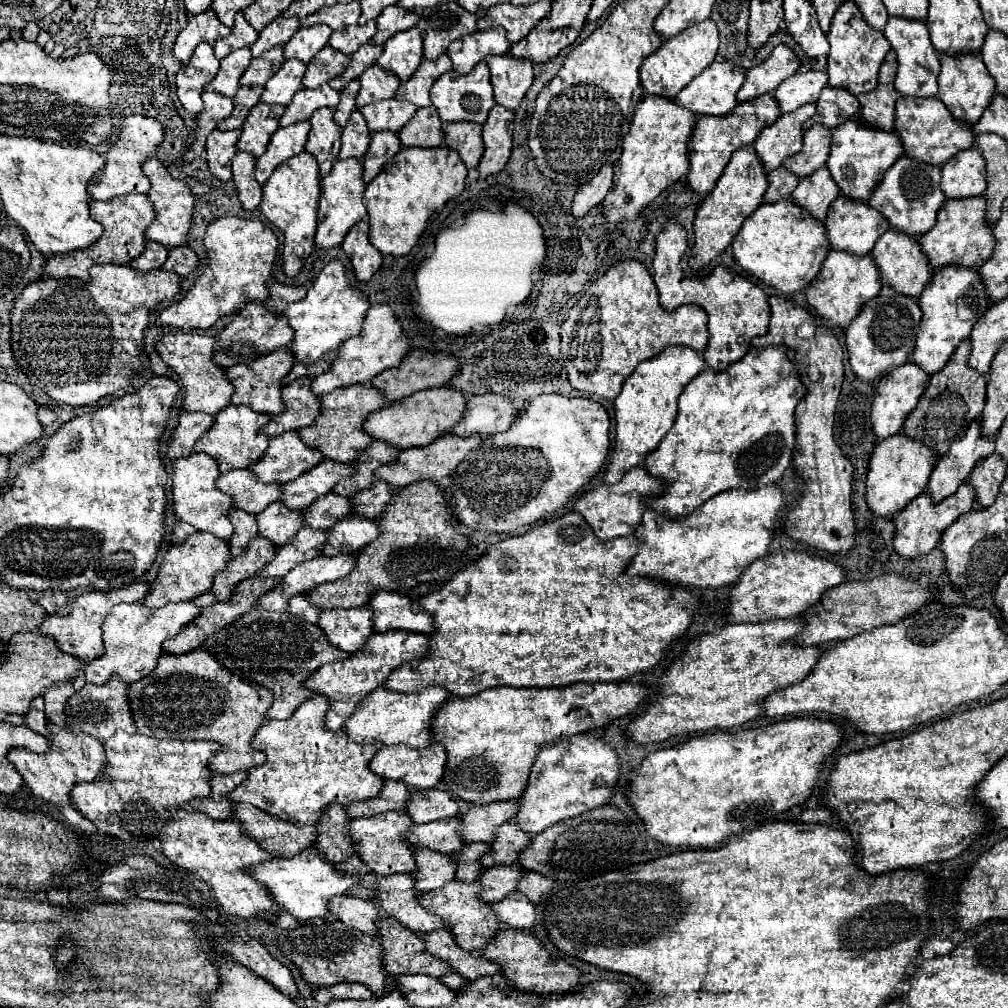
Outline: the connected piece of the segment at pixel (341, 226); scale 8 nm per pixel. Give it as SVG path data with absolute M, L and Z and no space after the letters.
M344 159L336 161L332 171L322 179L322 199L318 207L318 231L316 231L316 247L328 249L336 247L344 241L348 229L362 221L366 217L366 205L364 205L364 191L366 183L362 179L362 161L356 159Z

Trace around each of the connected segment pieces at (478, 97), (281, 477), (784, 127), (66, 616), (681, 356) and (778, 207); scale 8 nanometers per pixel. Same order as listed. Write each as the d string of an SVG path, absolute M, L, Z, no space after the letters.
M482 61L478 63L468 75L460 75L456 71L444 73L440 79L430 89L430 99L434 107L438 109L438 115L442 121L474 121L474 123L484 123L490 109L494 107L494 97L492 97L492 85L490 85L490 73L488 65Z
M288 431L272 437L264 457L250 469L264 483L290 483L320 461L324 461L320 451L304 445L298 431Z
M808 103L800 109L780 115L780 119L766 127L758 139L754 141L754 151L760 155L764 169L772 171L782 165L782 161L802 149L804 121L808 121L816 113L816 105Z
M132 583L128 587L122 589L112 589L112 591L90 591L84 593L80 597L76 597L74 601L70 601L68 605L64 605L62 609L58 609L58 613L48 615L44 619L44 623L40 625L40 633L46 637L52 637L58 641L60 649L66 653L72 653L80 659L94 659L98 657L100 651L104 651L104 641L102 641L102 629L100 625L104 623L104 617L110 613L110 609L118 603L136 603L142 601L146 595L150 593L150 583Z
M668 345L660 355L646 359L636 367L636 371L624 381L620 395L614 399L616 441L604 471L606 483L614 485L624 477L628 469L644 465L644 459L658 447L658 443L672 429L678 413L680 393L704 369L706 363L702 355L684 345Z
M792 199L776 203L762 203L742 225L732 241L732 253L742 269L762 279L766 285L782 293L794 293L810 285L818 275L822 261L828 253L828 237L824 237L822 223L796 205Z

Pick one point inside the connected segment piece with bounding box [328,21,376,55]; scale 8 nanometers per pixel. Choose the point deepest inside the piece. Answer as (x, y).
(347, 40)

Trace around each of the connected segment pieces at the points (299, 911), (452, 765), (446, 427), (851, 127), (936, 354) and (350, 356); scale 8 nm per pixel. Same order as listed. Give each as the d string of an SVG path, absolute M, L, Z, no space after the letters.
M316 847L304 849L292 859L280 857L280 859L272 859L266 863L258 863L250 871L256 881L266 885L266 889L274 895L280 907L300 921L324 917L330 911L328 903L332 901L332 897L346 895L348 889L360 885L360 877L338 871L332 863L324 861L324 853L320 853Z
M576 683L568 687L492 687L472 697L450 697L436 713L432 725L436 741L444 745L448 763L444 771L446 787L460 799L472 803L494 803L520 799L528 787L528 773L542 747L556 743L560 737L604 727L620 717L630 715L648 697L648 687L640 683Z
M450 387L424 389L420 393L404 397L396 403L390 403L388 407L382 407L380 411L372 413L364 423L364 431L372 433L374 439L382 439L382 441L402 447L402 449L424 447L424 445L430 445L432 441L436 441L442 433L452 431L452 427L456 427L462 421L466 401L468 401L468 395L464 395L458 389L450 389Z
M850 119L844 125L832 129L832 151L826 167L830 169L832 179L844 195L866 203L872 195L872 189L880 183L880 177L884 177L884 173L892 167L892 163L896 163L902 153L902 141L894 131L882 131L862 121Z
M948 265L934 271L918 301L924 317L916 337L916 351L910 355L910 361L932 375L948 363L956 347L970 335L974 323L990 309L992 299L988 297L988 289L978 271L964 265Z
M372 305L368 309L366 319L364 319L362 331L356 337L348 339L340 347L338 359L332 363L330 371L318 375L312 381L312 391L316 395L324 395L324 393L332 393L338 387L348 387L348 385L356 385L356 383L370 383L370 379L376 377L378 373L400 365L402 357L406 357L408 351L410 351L408 335L404 333L404 329L402 329L398 317L394 315L394 311L390 309L390 305Z

